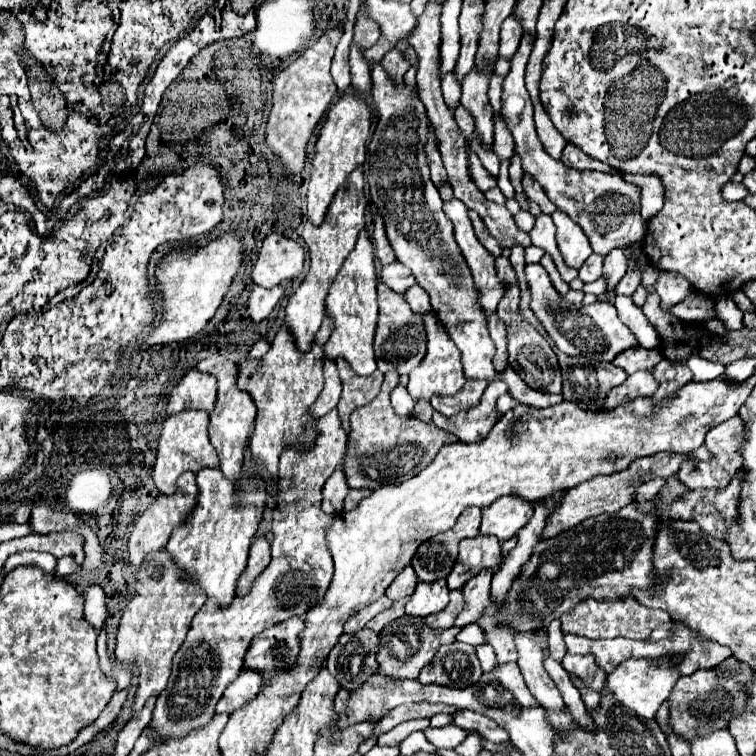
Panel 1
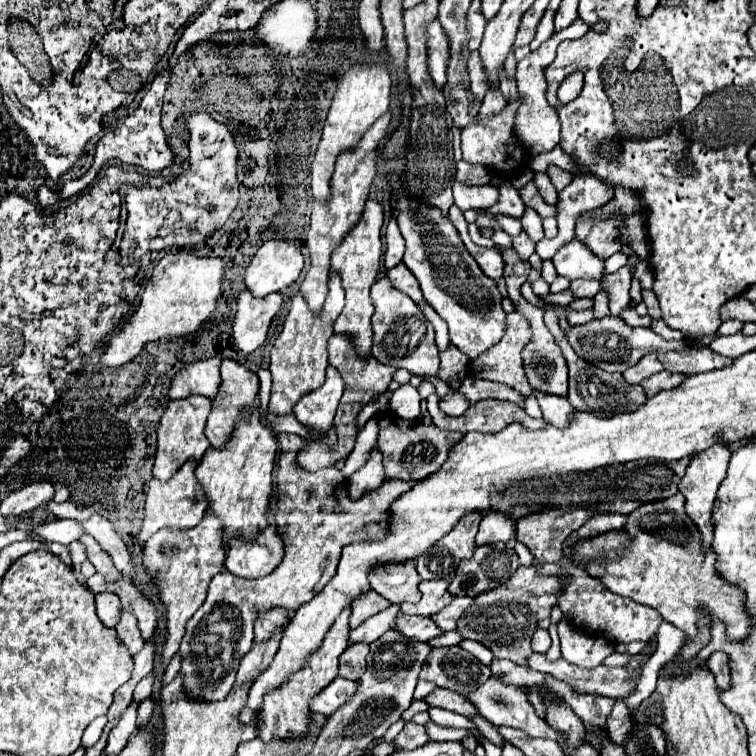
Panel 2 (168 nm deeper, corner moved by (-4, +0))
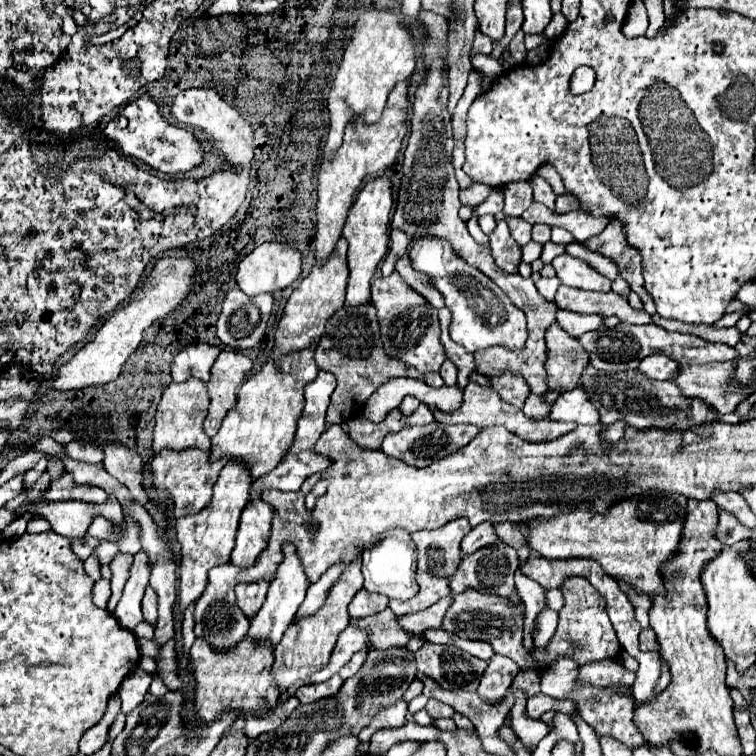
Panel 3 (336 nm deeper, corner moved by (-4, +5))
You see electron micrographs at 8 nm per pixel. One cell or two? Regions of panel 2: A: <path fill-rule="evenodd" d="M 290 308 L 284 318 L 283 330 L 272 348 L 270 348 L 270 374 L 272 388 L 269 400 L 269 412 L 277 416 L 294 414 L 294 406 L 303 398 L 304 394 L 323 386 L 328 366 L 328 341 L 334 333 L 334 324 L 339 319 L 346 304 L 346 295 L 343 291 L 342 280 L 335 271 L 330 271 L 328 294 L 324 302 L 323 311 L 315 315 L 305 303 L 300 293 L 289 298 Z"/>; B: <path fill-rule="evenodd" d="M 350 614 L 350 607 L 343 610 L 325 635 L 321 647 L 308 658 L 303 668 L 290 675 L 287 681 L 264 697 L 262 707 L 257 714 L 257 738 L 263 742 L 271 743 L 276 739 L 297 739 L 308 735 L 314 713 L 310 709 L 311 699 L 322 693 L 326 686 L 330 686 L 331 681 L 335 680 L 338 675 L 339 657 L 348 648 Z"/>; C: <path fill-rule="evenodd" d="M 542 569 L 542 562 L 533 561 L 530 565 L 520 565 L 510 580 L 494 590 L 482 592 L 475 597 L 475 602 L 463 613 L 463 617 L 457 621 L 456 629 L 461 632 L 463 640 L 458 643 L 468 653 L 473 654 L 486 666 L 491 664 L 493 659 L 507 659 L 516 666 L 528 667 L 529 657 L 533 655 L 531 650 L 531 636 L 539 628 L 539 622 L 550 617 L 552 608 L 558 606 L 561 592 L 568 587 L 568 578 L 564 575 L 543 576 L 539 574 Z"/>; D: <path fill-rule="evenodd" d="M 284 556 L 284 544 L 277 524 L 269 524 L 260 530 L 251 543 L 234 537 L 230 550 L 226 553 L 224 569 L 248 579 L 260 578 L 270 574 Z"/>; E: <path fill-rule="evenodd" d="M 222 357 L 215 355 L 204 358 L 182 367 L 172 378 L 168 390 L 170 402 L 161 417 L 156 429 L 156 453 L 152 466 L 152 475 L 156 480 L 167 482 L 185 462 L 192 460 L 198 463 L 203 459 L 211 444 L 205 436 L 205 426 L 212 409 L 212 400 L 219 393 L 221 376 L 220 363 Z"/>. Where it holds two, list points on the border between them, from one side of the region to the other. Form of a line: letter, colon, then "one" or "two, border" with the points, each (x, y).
A: one
B: one
C: two, border (464, 639), (467, 638), (482, 643), (494, 658)
D: one
E: two, border (170, 400), (194, 394), (206, 396), (211, 400)

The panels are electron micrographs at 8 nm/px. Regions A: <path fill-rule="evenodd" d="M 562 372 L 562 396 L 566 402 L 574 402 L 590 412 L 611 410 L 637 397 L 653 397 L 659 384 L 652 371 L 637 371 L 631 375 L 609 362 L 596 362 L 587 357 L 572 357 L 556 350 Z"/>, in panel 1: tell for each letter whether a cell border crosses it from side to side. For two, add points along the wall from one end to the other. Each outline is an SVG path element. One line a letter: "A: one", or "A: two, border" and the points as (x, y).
A: two, border (628, 375), (625, 381), (609, 391), (603, 402), (604, 408)

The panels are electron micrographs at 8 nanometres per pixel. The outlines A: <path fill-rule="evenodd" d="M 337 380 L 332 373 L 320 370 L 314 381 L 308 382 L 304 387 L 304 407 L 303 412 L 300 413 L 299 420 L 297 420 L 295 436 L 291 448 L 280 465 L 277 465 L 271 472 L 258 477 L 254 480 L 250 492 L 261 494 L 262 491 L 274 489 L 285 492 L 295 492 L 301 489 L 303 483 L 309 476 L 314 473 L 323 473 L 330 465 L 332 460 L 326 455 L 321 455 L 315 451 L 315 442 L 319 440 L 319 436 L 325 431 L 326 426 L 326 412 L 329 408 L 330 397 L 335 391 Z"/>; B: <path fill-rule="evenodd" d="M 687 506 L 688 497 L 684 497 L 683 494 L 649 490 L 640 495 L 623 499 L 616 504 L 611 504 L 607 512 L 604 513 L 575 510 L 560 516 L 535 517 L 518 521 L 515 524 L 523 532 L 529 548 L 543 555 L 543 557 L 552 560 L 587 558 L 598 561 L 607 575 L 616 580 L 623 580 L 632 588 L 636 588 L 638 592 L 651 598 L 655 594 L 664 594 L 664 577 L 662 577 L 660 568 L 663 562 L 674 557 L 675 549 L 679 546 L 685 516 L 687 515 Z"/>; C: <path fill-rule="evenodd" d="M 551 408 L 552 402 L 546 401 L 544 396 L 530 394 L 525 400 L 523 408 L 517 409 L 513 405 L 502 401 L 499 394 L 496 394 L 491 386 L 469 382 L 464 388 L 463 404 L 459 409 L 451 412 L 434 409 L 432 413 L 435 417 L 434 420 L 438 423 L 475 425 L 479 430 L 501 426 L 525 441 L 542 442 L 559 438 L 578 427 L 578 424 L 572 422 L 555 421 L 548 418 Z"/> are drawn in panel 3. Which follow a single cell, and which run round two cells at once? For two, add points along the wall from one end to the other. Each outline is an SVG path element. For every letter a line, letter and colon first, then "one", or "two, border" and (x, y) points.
A: one
B: one
C: two, border (522, 409), (522, 412), (531, 418), (547, 418)

